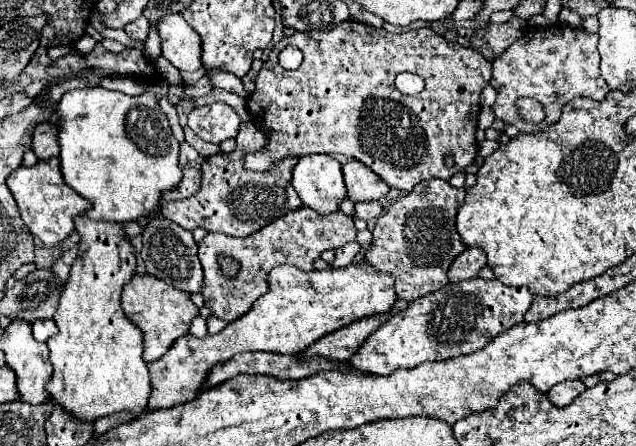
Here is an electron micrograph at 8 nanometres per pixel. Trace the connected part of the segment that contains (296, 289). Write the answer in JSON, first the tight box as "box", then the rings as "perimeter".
{"box":[147,263,397,411],"perimeter":[[[351,263],[349,267],[341,269],[309,271],[309,273],[291,265],[275,267],[269,273],[269,293],[257,299],[255,305],[245,315],[229,323],[217,335],[207,335],[199,339],[187,333],[175,341],[175,345],[165,353],[163,359],[151,361],[153,393],[147,411],[171,407],[197,397],[205,387],[207,377],[209,385],[215,387],[239,373],[303,379],[321,371],[353,371],[353,365],[349,363],[333,365],[331,361],[325,361],[325,357],[309,357],[309,361],[301,361],[301,357],[297,355],[283,355],[283,353],[299,353],[301,349],[307,349],[313,341],[321,339],[323,335],[337,331],[357,319],[363,319],[367,315],[387,313],[397,299],[393,281],[395,279],[391,275],[375,271],[369,263],[361,265]]]}

